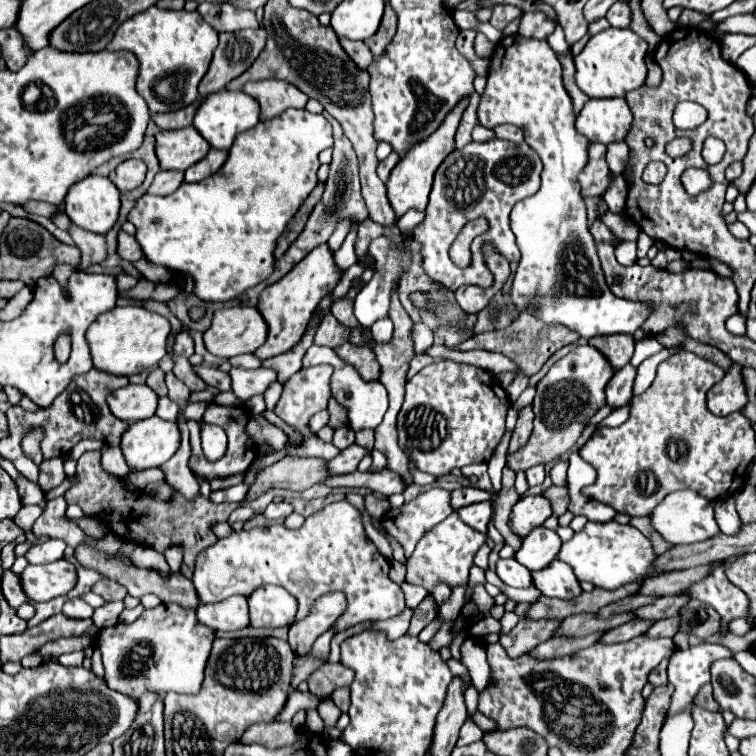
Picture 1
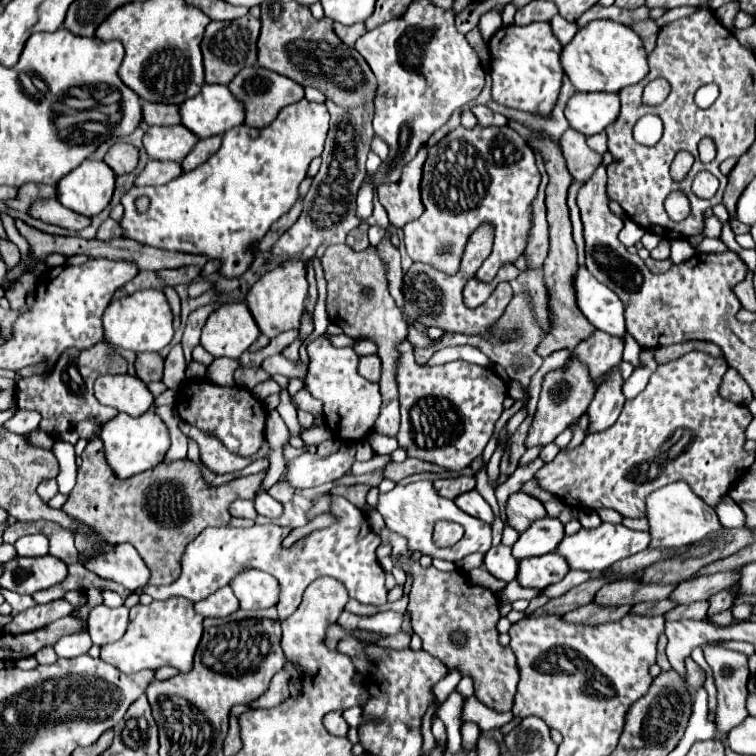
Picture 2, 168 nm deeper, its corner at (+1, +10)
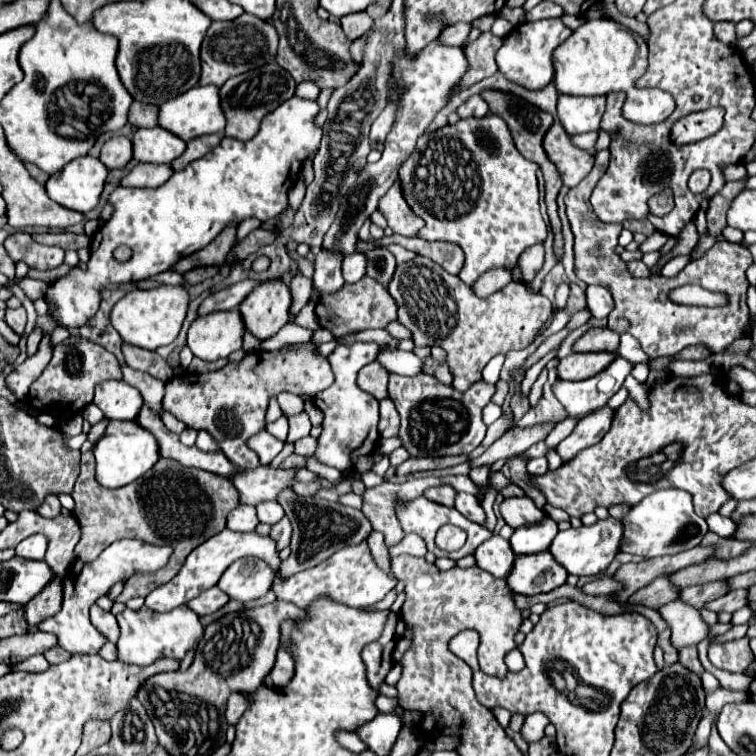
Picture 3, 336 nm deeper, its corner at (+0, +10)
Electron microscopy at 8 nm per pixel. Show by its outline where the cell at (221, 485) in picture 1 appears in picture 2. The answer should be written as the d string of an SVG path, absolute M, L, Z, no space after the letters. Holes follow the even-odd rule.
M180 422L180 430L196 440L200 444L200 458L204 460L204 464L214 470L216 474L226 474L226 472L236 472L236 470L242 470L246 468L252 460L268 456L270 450L268 446L268 441L265 439L262 448L251 457L242 458L238 454L232 454L226 450L226 446L216 438L216 436L210 436L206 432L202 432L200 428L188 424L188 422Z

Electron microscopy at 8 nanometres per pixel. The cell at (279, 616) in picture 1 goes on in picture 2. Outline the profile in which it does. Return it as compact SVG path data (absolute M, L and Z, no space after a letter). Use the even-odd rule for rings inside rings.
M246 568L240 574L236 574L230 584L234 596L240 602L242 610L258 610L258 608L270 608L278 602L278 582L256 568Z

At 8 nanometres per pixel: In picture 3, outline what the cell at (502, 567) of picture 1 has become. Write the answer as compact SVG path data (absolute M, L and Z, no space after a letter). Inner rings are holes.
M493 534L493 538L483 542L475 550L475 558L477 558L477 566L493 574L495 578L505 578L505 574L509 574L515 562L515 554L509 542L503 540L499 534Z

